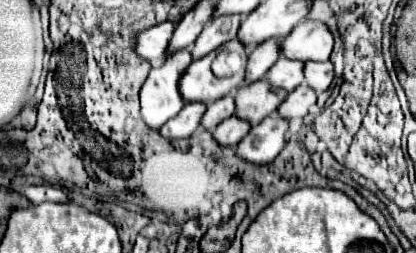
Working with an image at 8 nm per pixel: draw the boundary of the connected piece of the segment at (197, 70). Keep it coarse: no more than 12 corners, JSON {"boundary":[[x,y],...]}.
{"boundary":[[216,52],[194,60],[178,82],[184,102],[210,104],[242,76],[216,78]]}

